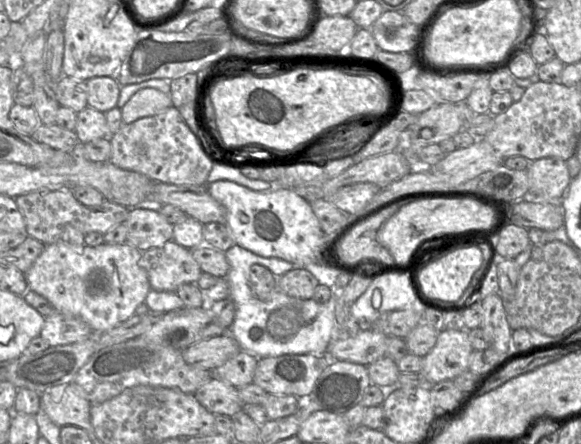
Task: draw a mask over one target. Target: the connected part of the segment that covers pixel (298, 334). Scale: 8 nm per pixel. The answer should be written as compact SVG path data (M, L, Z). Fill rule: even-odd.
M238 244L224 252L229 264L225 277L229 285L229 298L235 305L235 316L228 329L242 351L257 358L286 354L310 354L327 356L327 349L334 340L334 315L328 303L318 303L313 298L299 299L282 291L276 291L267 300L259 300L249 286L249 270L253 264L268 268L276 277L281 277L295 266L283 259L262 257Z

